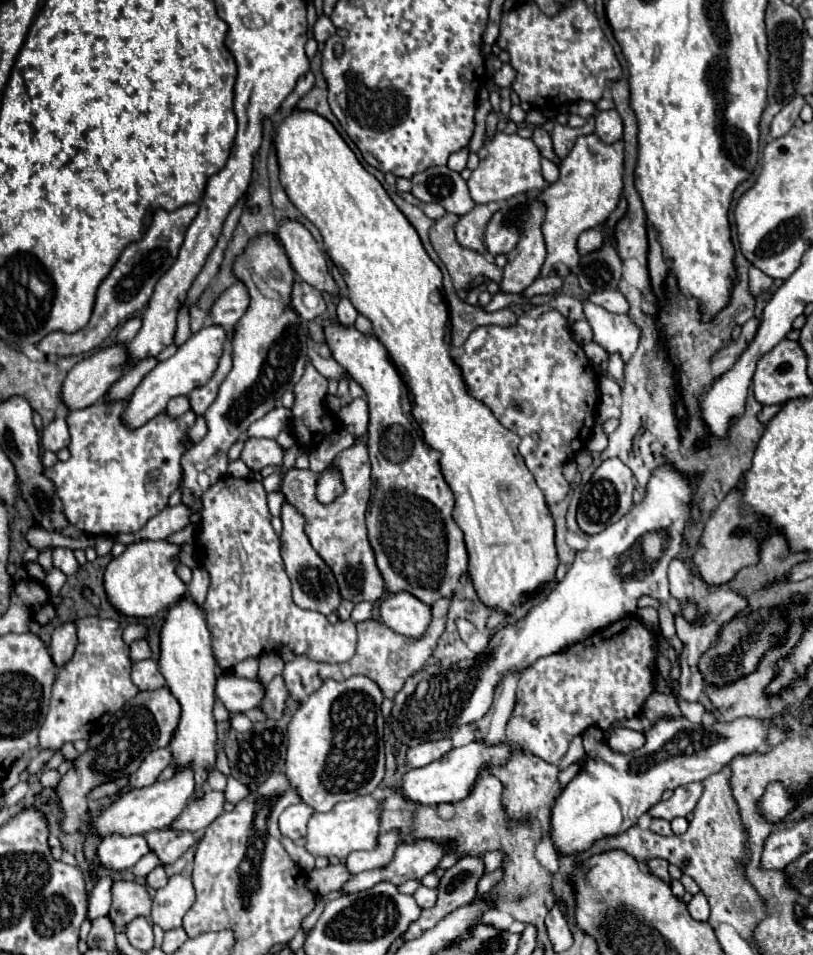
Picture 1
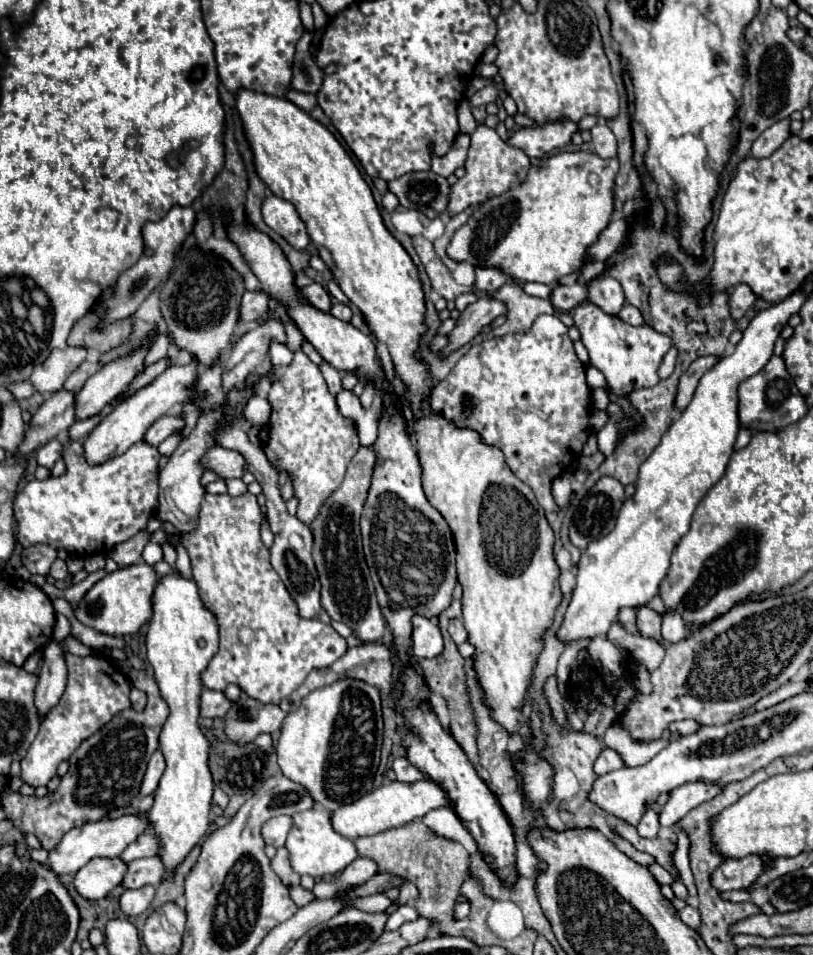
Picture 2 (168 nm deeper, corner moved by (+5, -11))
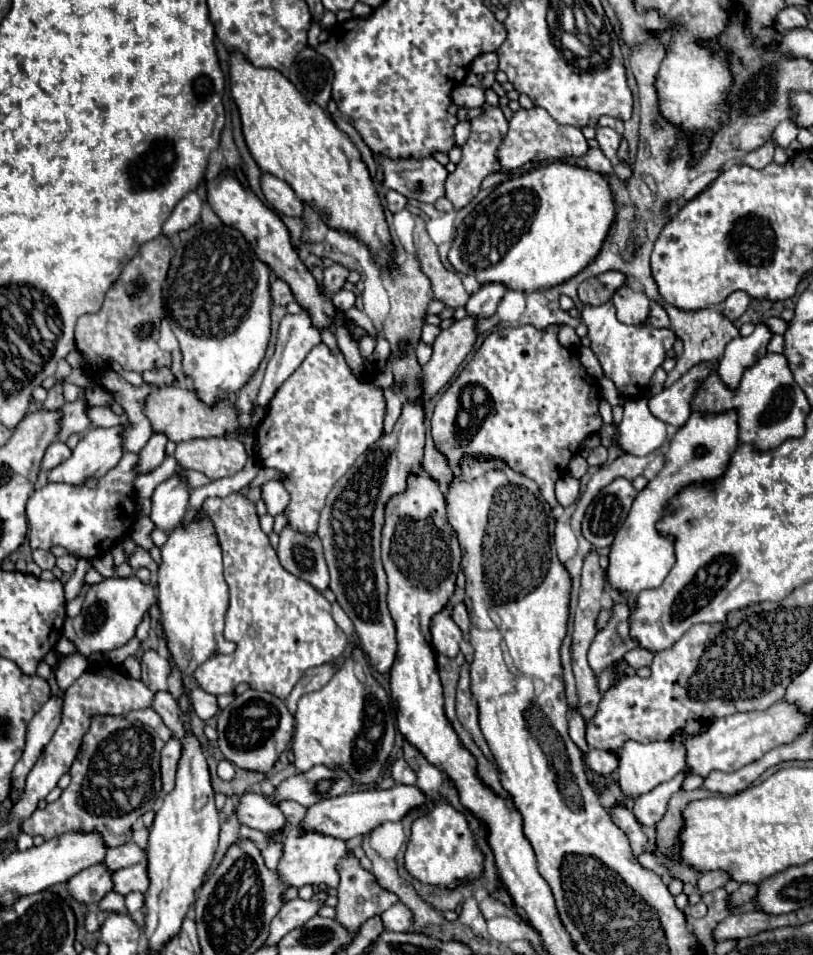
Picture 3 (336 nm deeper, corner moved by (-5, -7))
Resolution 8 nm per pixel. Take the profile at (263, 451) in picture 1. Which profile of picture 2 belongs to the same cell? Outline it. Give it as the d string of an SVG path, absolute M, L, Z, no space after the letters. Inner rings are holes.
M215 446L211 448L205 458L203 458L203 464L217 472L221 478L241 478L245 472L247 472L247 464L245 464L245 458L237 452L237 450L227 450L227 448L221 448L221 446Z

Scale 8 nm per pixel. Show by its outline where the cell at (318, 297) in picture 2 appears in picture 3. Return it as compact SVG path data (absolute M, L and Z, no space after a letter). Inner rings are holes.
M333 264L329 268L325 268L325 280L323 280L323 288L329 288L329 292L337 292L343 288L347 276L349 276L349 268L343 264Z

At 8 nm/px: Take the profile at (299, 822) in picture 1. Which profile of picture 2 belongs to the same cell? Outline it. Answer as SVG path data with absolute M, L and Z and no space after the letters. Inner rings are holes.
M275 816L263 826L263 838L267 844L281 848L287 840L289 828L293 828L293 818L291 816Z

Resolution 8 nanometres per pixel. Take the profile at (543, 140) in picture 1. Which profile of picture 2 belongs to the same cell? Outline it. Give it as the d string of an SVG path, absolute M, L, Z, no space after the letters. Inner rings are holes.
M559 120L537 128L519 128L507 140L511 146L521 148L529 158L543 158L553 148L563 148L571 142L571 136L579 130L577 122Z

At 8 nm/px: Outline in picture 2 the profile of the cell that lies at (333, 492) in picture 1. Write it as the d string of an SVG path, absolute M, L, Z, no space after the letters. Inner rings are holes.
M299 350L295 352L295 358L289 366L283 368L279 378L269 390L269 402L271 402L271 420L269 420L269 440L263 446L269 462L275 466L275 470L285 470L295 484L295 496L299 498L297 518L303 524L311 524L317 518L317 512L321 510L321 504L341 486L341 480L345 476L345 468L349 460L355 456L359 448L359 438L355 430L355 422L349 418L343 418L337 410L335 396L329 394L327 384L321 376L321 370Z

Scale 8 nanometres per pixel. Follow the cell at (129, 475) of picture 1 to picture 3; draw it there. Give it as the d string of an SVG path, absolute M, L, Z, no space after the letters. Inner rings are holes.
M125 454L113 470L99 478L97 488L75 488L69 484L47 484L27 502L29 520L29 546L49 550L53 546L63 546L69 554L91 560L99 554L109 552L113 542L119 542L129 532L137 518L137 508L133 500L133 480L137 454Z

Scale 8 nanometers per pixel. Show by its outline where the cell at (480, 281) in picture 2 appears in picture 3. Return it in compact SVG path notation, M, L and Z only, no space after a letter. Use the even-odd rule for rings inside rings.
M483 284L477 294L473 294L469 298L469 302L465 304L467 316L471 316L473 320L483 320L483 318L491 318L497 310L499 300L503 298L503 294L507 292L507 288L503 284Z

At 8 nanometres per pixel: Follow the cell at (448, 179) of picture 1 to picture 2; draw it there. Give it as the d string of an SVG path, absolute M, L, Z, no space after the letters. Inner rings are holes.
M431 170L411 172L389 182L389 190L399 198L401 206L419 212L425 212L429 206L443 214L449 204L449 188L451 184Z

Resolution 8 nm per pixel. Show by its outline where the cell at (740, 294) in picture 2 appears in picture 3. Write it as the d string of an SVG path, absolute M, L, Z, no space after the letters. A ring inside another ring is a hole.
M733 292L731 296L727 296L727 300L721 304L721 312L723 316L727 316L729 320L737 320L749 304L749 296L745 292Z

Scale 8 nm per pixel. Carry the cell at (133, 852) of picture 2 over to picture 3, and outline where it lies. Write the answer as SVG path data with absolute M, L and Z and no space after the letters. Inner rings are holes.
M133 842L117 846L117 848L109 848L103 858L105 868L111 872L117 872L119 868L127 868L127 866L133 866L139 862L147 862L147 854Z

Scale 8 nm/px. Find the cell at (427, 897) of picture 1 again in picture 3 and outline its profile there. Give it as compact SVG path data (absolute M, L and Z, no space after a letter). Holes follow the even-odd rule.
M401 902L399 904L393 904L391 908L387 908L383 914L381 914L381 920L383 920L383 926L387 930L393 930L393 932L407 932L413 924L413 914L409 908L405 908Z

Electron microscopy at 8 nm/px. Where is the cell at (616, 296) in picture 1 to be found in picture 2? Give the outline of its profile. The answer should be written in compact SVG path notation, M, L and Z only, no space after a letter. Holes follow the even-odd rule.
M625 304L625 306L619 310L619 314L615 314L615 316L621 318L623 322L631 324L631 326L641 326L641 324L643 324L641 312L639 312L635 306L631 306L631 304Z

